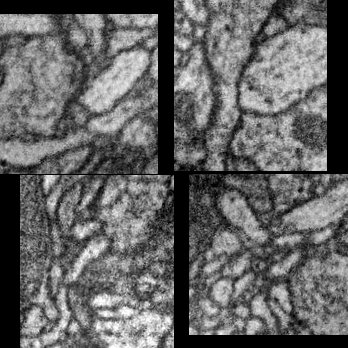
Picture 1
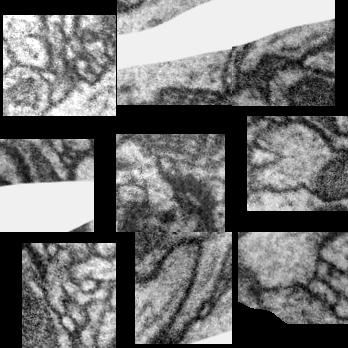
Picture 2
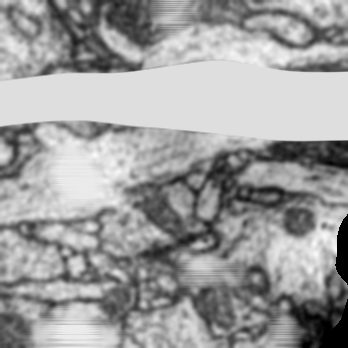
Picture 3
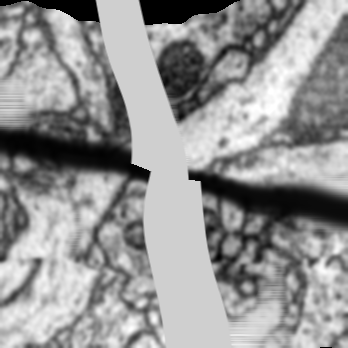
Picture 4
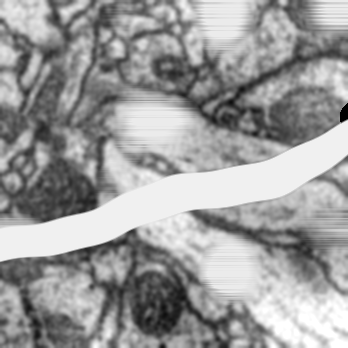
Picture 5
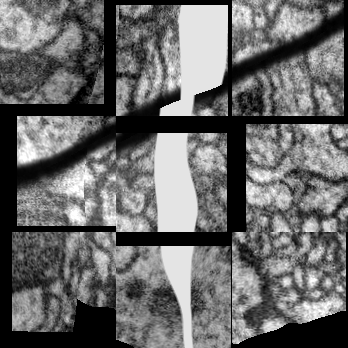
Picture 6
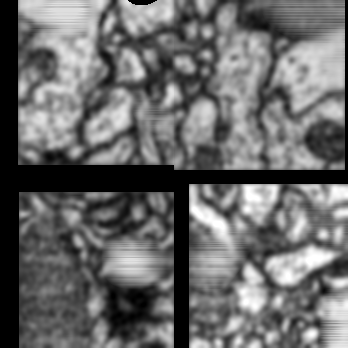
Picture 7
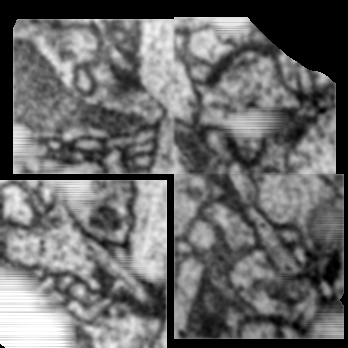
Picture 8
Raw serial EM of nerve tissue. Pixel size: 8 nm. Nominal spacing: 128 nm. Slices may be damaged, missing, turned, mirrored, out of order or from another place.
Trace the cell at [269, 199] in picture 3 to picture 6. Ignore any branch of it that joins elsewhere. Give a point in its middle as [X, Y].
[327, 105]

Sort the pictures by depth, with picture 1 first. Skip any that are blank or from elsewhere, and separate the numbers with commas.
1, 7, 6, 8, 2, 5, 4, 3

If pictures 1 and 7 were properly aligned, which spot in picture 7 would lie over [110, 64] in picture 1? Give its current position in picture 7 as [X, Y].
[138, 64]

